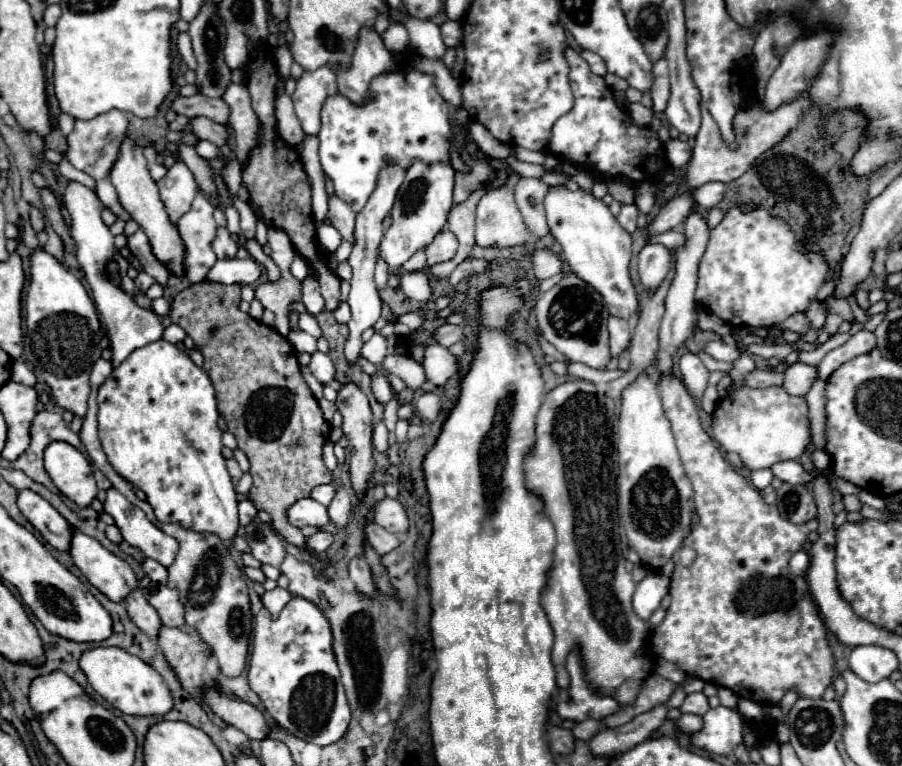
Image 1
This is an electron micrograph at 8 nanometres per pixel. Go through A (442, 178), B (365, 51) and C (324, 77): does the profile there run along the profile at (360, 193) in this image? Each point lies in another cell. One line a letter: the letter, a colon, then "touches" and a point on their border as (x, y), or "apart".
A: touches (425, 162)
B: touches (368, 88)
C: touches (321, 110)

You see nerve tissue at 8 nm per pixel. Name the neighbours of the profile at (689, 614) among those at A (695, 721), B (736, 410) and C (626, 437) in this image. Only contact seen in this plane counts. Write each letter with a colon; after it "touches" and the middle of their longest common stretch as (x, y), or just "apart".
A: apart
B: touches (716, 443)
C: touches (679, 459)

